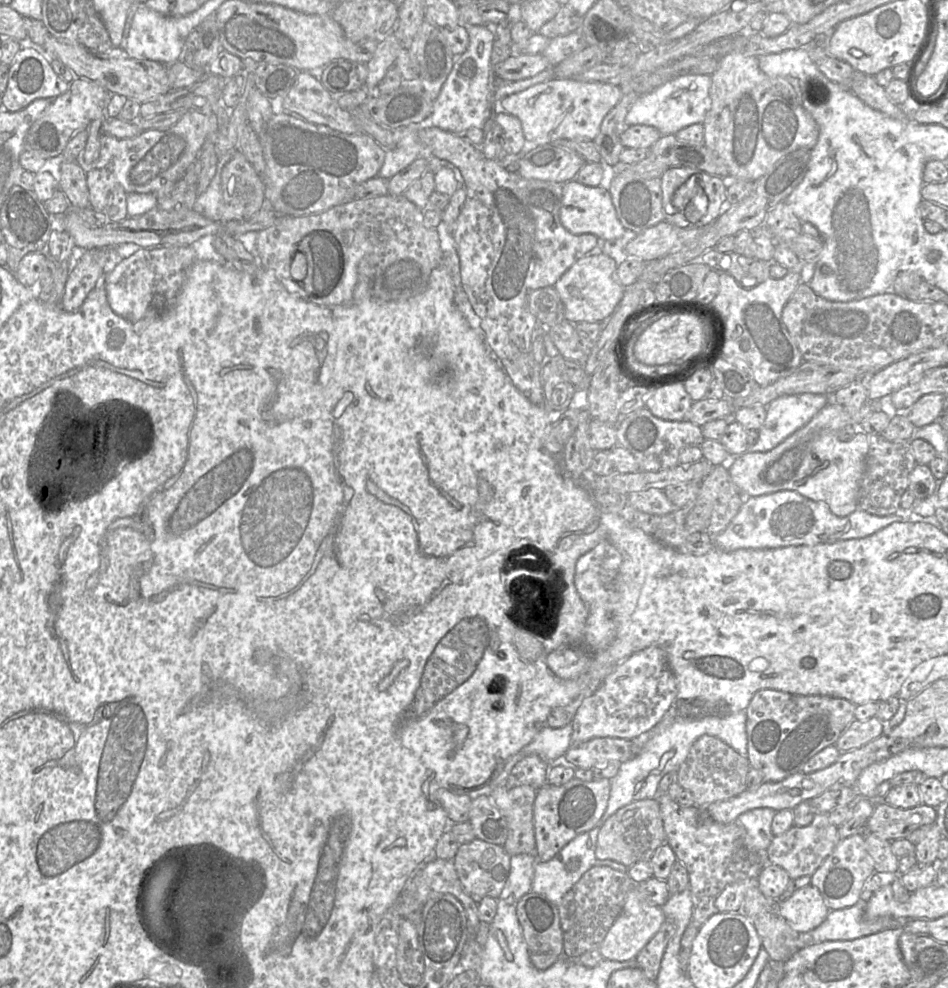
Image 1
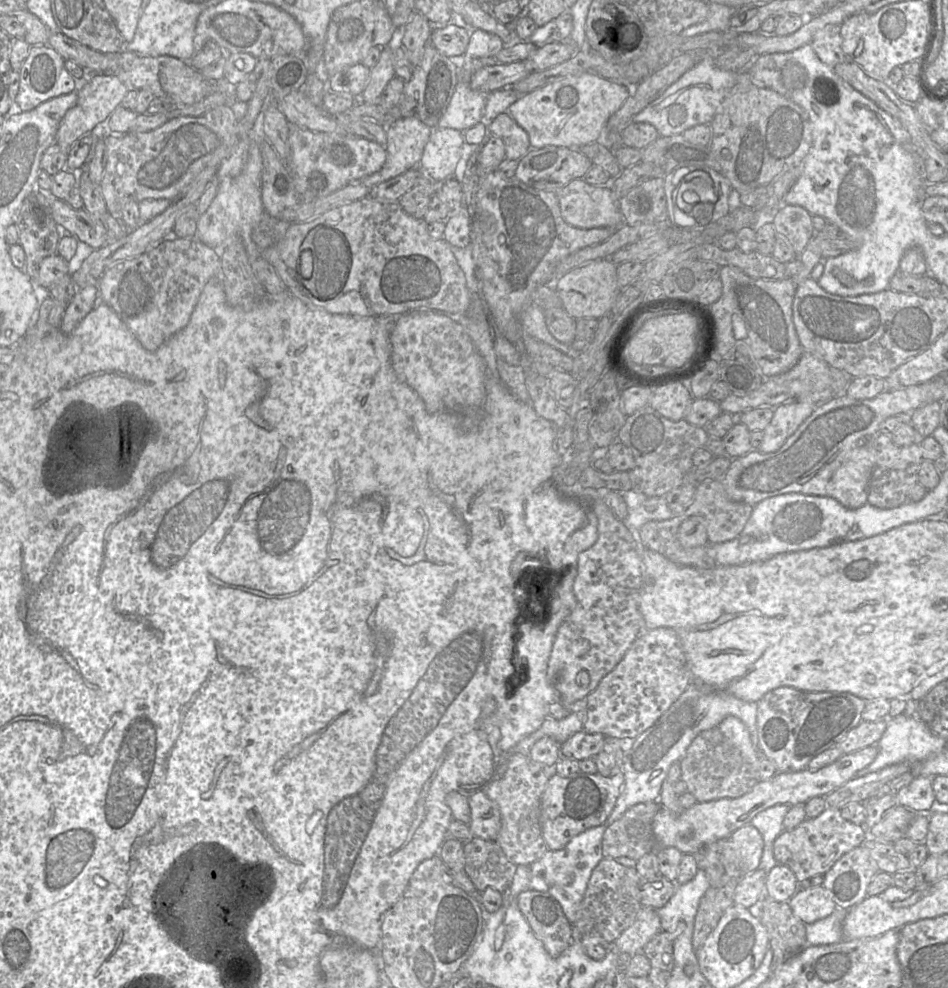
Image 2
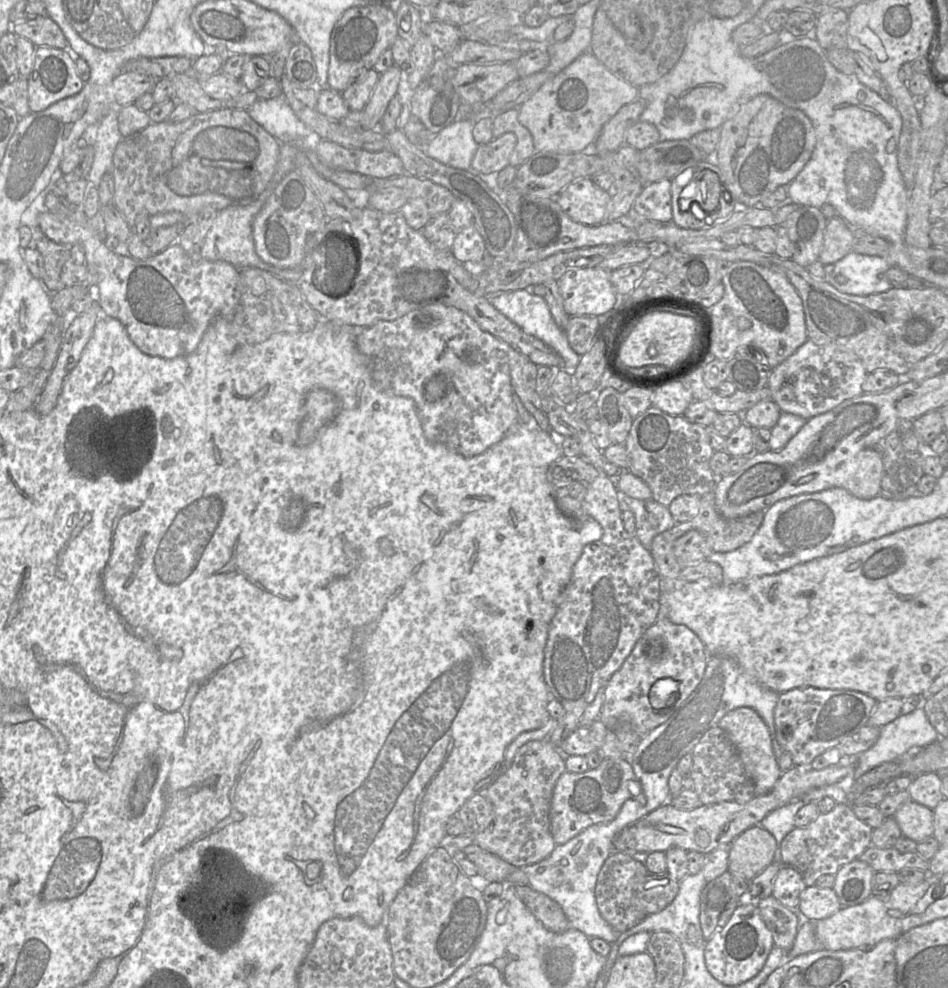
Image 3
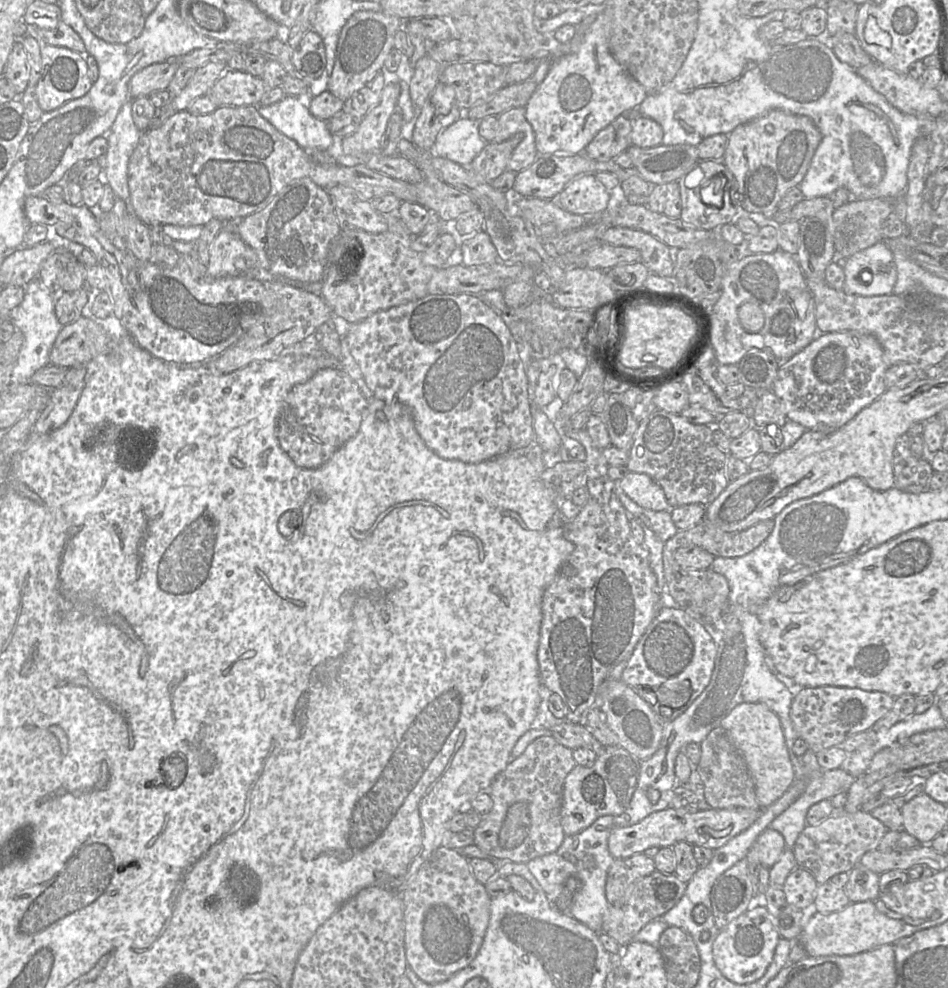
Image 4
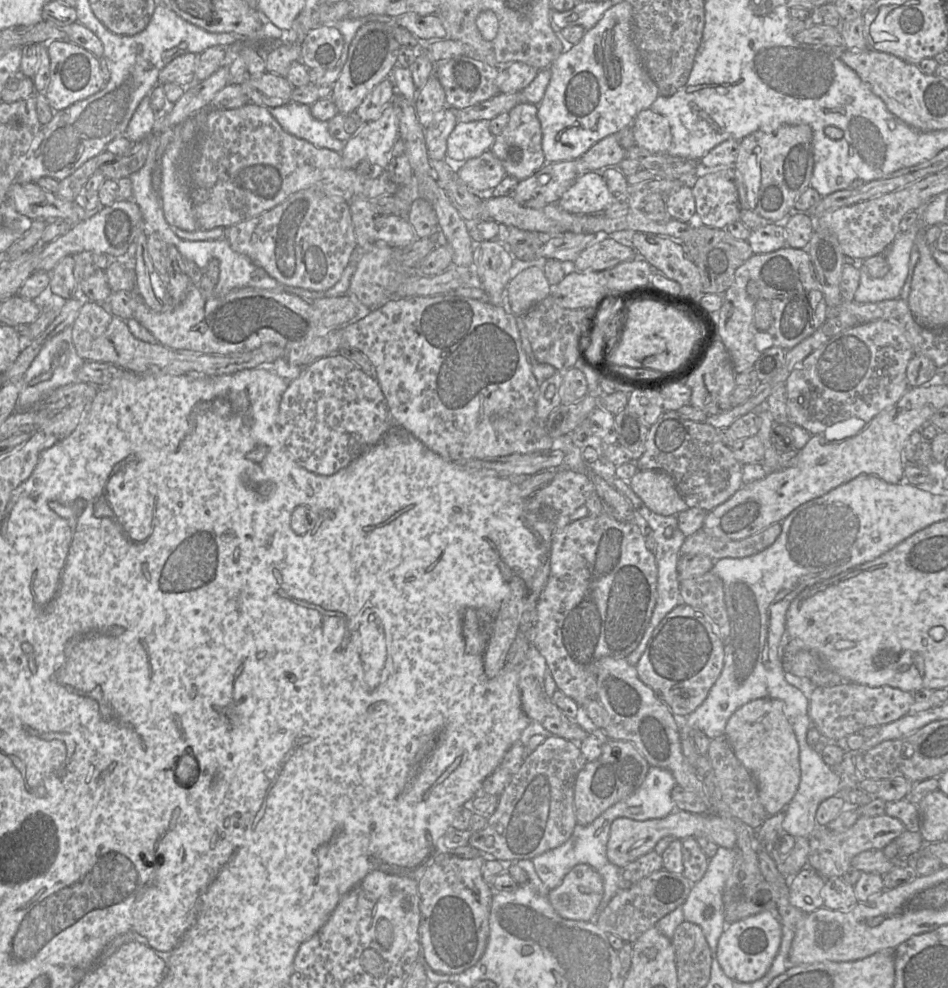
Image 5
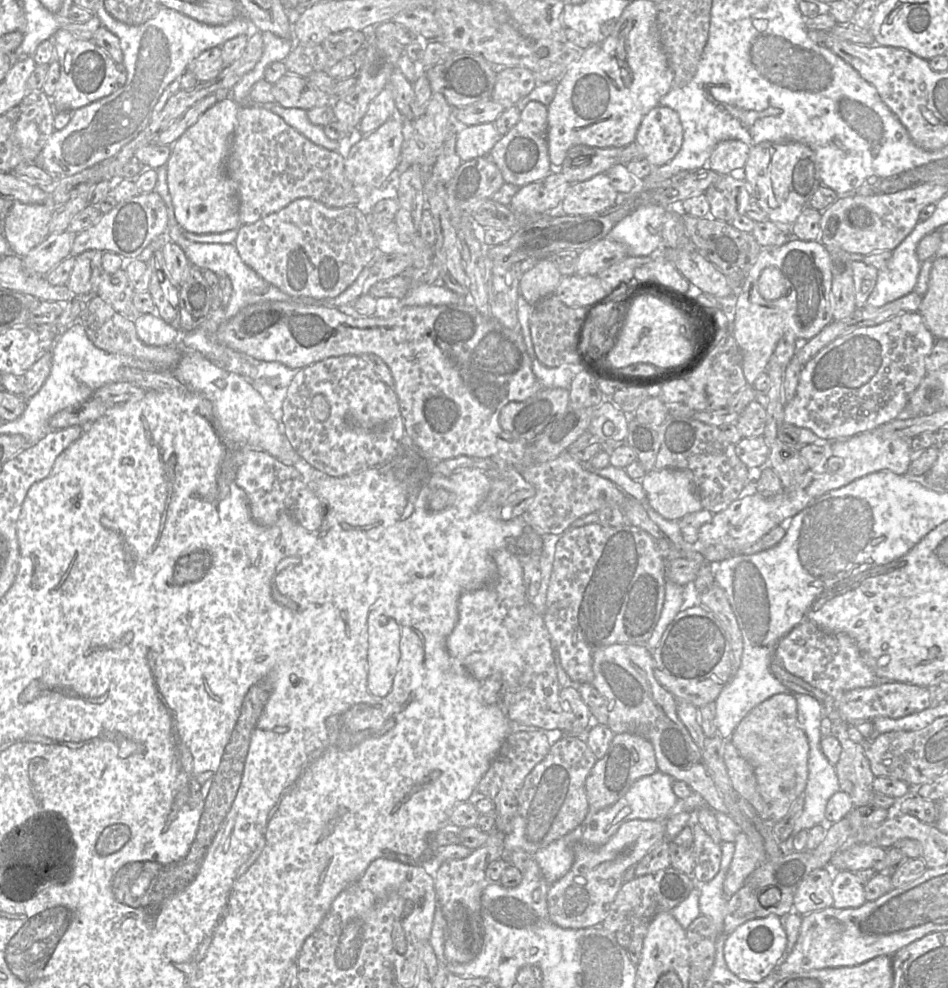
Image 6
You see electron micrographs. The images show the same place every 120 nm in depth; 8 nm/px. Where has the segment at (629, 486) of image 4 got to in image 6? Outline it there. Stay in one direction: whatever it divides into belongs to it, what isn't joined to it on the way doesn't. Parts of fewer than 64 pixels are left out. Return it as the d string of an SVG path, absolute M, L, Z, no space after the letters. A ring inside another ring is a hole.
M654 469L640 482L650 506L667 520L680 520L703 509L690 470Z

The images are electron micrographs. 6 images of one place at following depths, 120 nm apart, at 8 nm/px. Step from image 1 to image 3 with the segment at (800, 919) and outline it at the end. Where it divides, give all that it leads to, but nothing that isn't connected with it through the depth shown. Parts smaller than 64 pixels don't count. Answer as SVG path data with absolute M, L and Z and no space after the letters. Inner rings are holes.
M806 886L796 911L803 920L818 921L836 913L842 905L833 888Z

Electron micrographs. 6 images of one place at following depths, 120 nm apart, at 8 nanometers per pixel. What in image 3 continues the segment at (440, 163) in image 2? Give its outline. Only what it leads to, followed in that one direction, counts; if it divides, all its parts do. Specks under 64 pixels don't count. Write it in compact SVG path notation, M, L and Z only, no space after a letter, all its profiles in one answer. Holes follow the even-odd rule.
M457 120L433 135L425 146L426 154L447 166L469 170L478 144L472 130L474 121Z

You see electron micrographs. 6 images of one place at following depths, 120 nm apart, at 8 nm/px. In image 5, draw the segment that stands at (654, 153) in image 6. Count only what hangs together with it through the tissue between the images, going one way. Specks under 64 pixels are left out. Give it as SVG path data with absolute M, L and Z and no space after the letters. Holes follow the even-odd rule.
M642 110L633 120L636 145L651 153L667 153L672 143L670 124L666 117L653 110Z

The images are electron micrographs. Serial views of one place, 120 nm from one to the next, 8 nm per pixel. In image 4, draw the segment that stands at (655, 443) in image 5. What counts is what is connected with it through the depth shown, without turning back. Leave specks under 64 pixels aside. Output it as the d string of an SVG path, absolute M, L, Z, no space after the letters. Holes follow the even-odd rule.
M655 409L639 422L633 445L628 452L626 467L630 472L645 473L654 479L664 490L671 507L685 504L707 506L713 502L730 483L728 479L728 453L722 451L713 440L714 426L692 424L680 414Z

